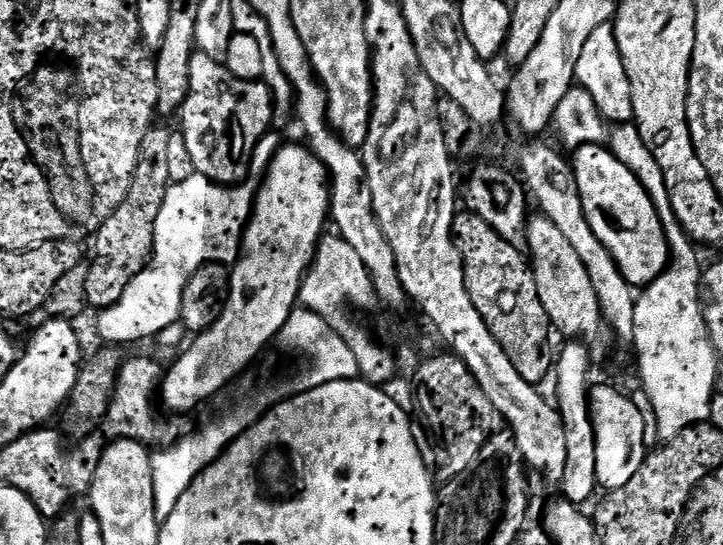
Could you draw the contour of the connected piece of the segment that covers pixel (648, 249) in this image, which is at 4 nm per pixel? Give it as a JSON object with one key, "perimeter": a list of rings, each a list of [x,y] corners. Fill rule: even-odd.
{"perimeter":[[[585,146],[575,149],[574,167],[577,176],[578,190],[581,191],[581,200],[584,214],[589,220],[590,228],[597,235],[602,246],[616,260],[616,264],[625,276],[625,280],[633,289],[643,290],[654,282],[669,267],[670,251],[663,224],[659,218],[655,202],[645,190],[642,182],[619,161],[615,154],[604,146]]]}

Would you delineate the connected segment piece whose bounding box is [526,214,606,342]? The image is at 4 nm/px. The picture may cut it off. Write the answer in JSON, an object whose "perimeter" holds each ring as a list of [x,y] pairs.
{"perimeter":[[[543,214],[531,217],[527,244],[532,271],[536,273],[538,282],[538,294],[542,298],[542,306],[546,306],[546,314],[552,319],[553,325],[559,331],[561,328],[568,338],[583,338],[585,341],[592,342],[603,328],[605,330],[606,321],[600,311],[594,283],[591,282],[582,258],[578,256],[562,230],[558,230],[558,226],[551,218]]]}

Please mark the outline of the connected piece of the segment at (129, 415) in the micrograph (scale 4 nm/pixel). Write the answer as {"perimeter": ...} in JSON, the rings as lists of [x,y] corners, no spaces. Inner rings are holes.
{"perimeter":[[[136,356],[125,359],[123,368],[120,369],[120,377],[116,383],[116,397],[112,399],[112,405],[102,420],[105,425],[123,434],[128,438],[135,438],[141,444],[149,446],[167,446],[176,443],[182,435],[182,429],[168,420],[156,421],[156,412],[152,409],[152,399],[157,399],[158,389],[162,384],[162,367],[156,360],[148,356]]]}

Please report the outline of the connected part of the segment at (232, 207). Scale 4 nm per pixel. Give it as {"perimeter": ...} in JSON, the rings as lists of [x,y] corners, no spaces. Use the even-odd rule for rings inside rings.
{"perimeter":[[[195,174],[185,181],[175,181],[168,185],[166,202],[162,202],[162,210],[158,210],[158,222],[154,226],[154,246],[152,259],[148,266],[126,286],[126,294],[114,302],[114,306],[103,309],[100,316],[101,341],[112,346],[129,346],[135,340],[148,340],[159,337],[166,326],[180,320],[182,310],[182,294],[186,290],[186,282],[203,264],[235,265],[240,259],[244,242],[244,230],[248,219],[252,216],[252,206],[256,202],[257,185],[252,182],[240,182],[235,186],[217,183],[206,176]]]}

